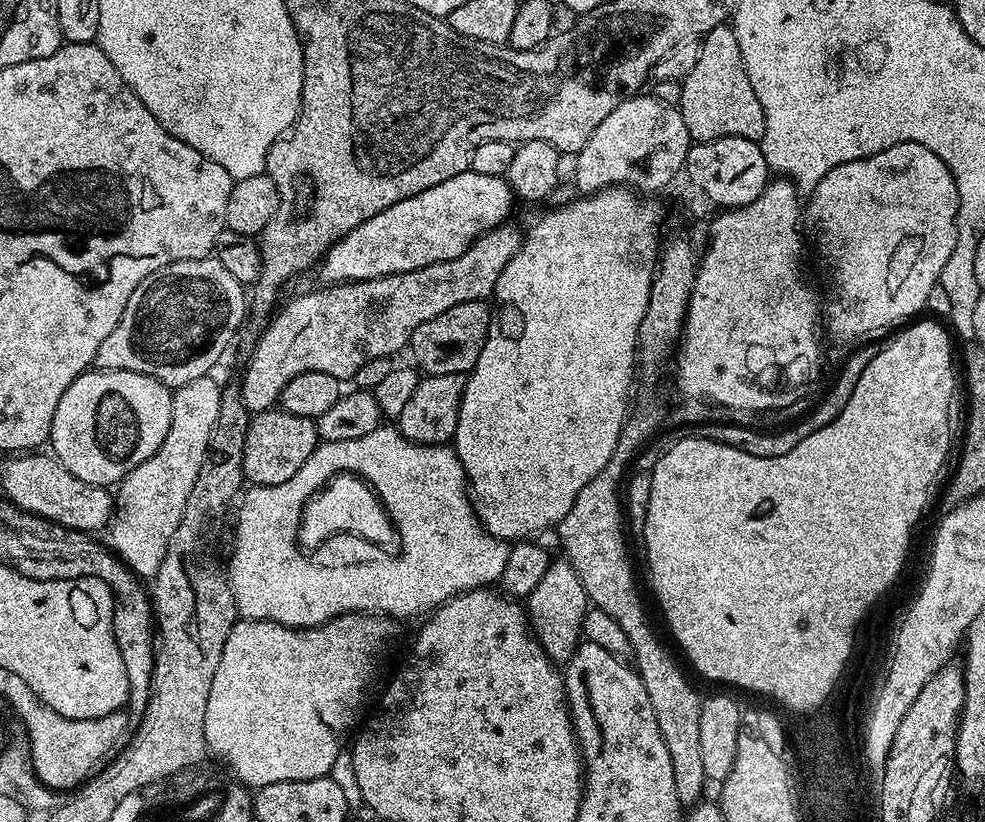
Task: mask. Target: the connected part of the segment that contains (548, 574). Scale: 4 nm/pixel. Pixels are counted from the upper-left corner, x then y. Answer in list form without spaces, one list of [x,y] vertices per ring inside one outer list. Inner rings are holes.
[[[553,559],[538,586],[526,597],[526,611],[532,635],[544,647],[544,653],[551,658],[553,664],[564,666],[572,659],[582,640],[584,615],[589,607],[590,601],[582,586],[582,578],[578,578],[567,560]]]

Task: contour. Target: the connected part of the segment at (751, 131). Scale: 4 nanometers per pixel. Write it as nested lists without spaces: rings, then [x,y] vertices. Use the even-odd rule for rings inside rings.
[[[722,23],[704,33],[700,40],[700,53],[694,62],[694,70],[679,81],[681,100],[678,105],[682,122],[686,122],[689,141],[708,144],[718,138],[750,138],[760,141],[766,130],[766,118],[750,78],[746,78],[746,66],[742,62],[742,50],[738,50],[738,38],[734,30]]]

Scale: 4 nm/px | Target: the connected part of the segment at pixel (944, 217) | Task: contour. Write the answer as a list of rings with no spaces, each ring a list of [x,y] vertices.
[[[902,142],[898,146],[890,146],[878,154],[870,154],[861,160],[834,166],[834,170],[830,170],[830,174],[826,174],[816,183],[815,190],[806,200],[806,224],[807,227],[809,224],[816,231],[816,244],[820,247],[820,252],[824,255],[829,270],[832,271],[832,284],[836,287],[836,293],[833,294],[832,301],[826,304],[826,324],[828,320],[828,332],[838,343],[853,343],[852,345],[855,345],[857,342],[868,342],[864,340],[876,340],[883,332],[891,333],[893,330],[899,329],[905,322],[919,317],[927,309],[930,290],[933,290],[934,286],[940,282],[942,266],[946,266],[950,254],[954,254],[959,201],[958,186],[946,166],[946,162],[942,162],[942,158],[938,158],[938,154],[934,154],[934,150],[926,150],[926,146],[918,146],[914,142]]]

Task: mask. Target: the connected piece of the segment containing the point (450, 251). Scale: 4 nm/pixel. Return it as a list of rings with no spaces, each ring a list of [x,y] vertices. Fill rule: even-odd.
[[[471,170],[458,174],[454,178],[446,178],[446,182],[438,182],[438,186],[430,186],[430,190],[422,190],[422,194],[414,194],[402,202],[394,202],[390,210],[382,210],[382,214],[374,214],[362,226],[350,230],[342,239],[333,244],[318,265],[318,273],[325,285],[342,284],[350,280],[373,280],[379,276],[393,276],[399,272],[409,272],[430,266],[434,262],[446,262],[458,258],[479,236],[505,223],[512,212],[514,197],[507,179],[502,176],[478,174]]]

